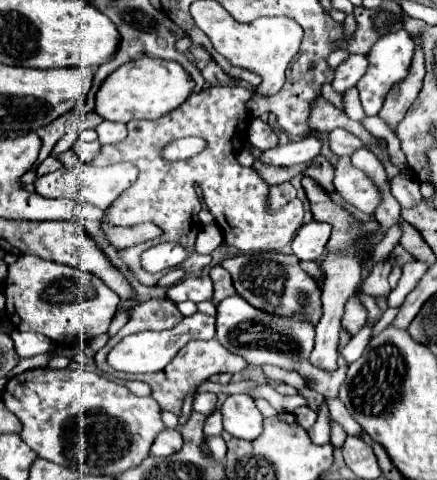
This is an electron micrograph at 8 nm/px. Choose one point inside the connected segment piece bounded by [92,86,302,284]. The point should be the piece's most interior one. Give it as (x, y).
(164, 193)

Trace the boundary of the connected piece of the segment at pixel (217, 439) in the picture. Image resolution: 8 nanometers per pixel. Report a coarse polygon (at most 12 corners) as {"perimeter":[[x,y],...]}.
{"perimeter":[[222,436],[208,440],[216,460],[226,460],[226,442]]}

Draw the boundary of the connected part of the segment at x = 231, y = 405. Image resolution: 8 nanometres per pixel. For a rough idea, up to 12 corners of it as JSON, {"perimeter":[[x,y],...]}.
{"perimeter":[[230,394],[222,408],[224,430],[254,440],[262,414],[248,394]]}

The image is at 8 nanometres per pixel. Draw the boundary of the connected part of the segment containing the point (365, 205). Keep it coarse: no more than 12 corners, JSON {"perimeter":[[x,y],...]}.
{"perimeter":[[336,164],[334,186],[358,210],[372,214],[378,188],[350,164]]}

